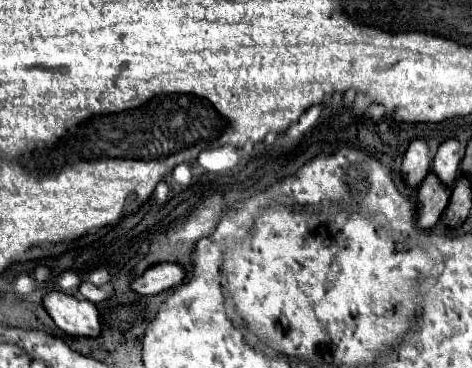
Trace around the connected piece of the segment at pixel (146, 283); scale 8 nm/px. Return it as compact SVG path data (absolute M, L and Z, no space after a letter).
M164 262L164 264L156 264L152 268L148 268L138 280L132 282L132 290L144 296L152 296L152 294L160 294L164 290L170 290L174 286L178 286L186 276L186 270L176 264L176 262Z

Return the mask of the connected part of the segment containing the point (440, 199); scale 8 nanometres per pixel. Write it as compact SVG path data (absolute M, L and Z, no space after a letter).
M428 174L418 188L416 200L416 224L422 230L430 230L440 220L444 208L448 206L450 188L442 186L434 174Z

